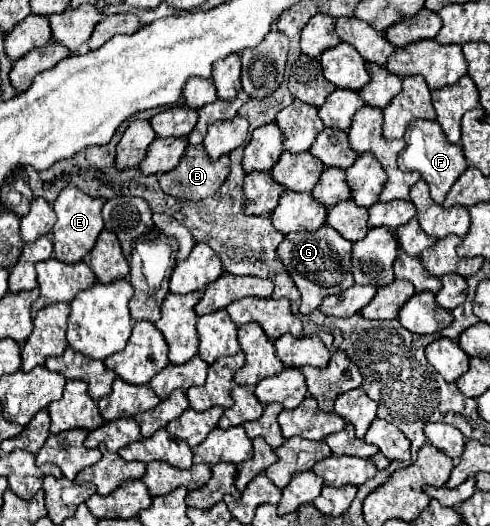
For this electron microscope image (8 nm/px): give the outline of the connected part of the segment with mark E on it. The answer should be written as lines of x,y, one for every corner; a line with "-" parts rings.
68,184
62,188
58,198
54,200
54,212
58,216
58,220
52,228
54,258
58,258
60,262
74,264
74,262
82,262
88,256
88,252
94,248
98,234
104,228
104,220
100,214
102,206
104,206
102,198
92,198
92,196
84,194
82,190
78,190
74,184

